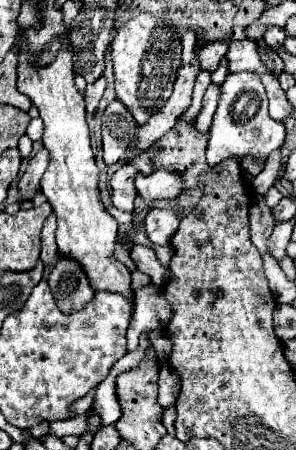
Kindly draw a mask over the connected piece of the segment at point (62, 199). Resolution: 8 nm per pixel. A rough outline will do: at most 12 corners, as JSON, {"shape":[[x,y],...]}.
{"shape":[[70,44],[40,72],[22,50],[18,90],[44,120],[40,188],[60,258],[94,292],[134,304],[114,258]]}

